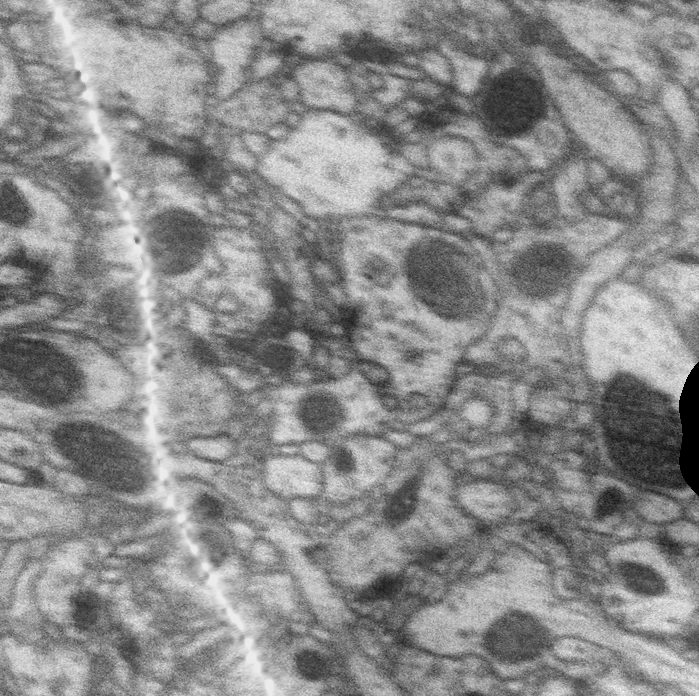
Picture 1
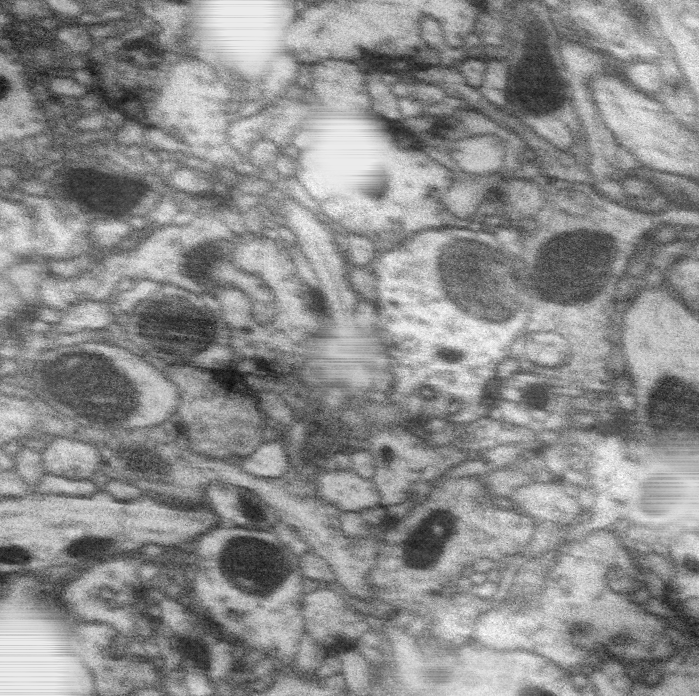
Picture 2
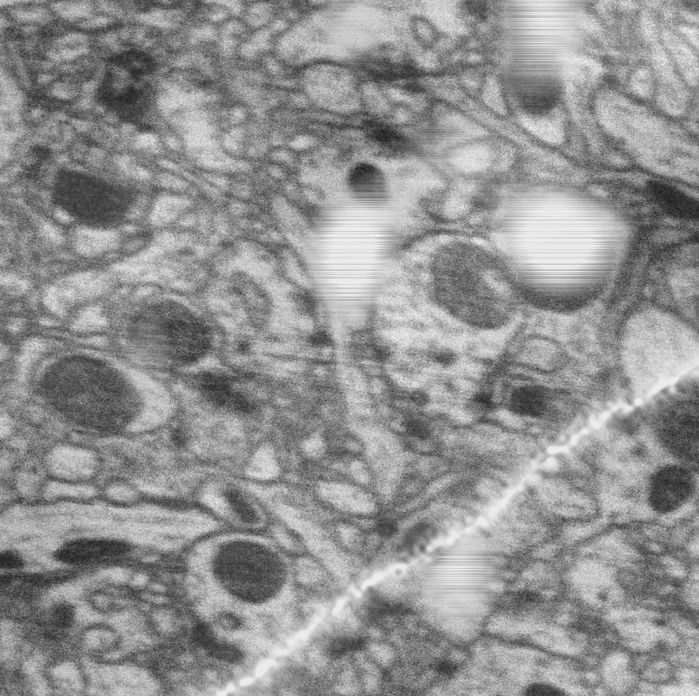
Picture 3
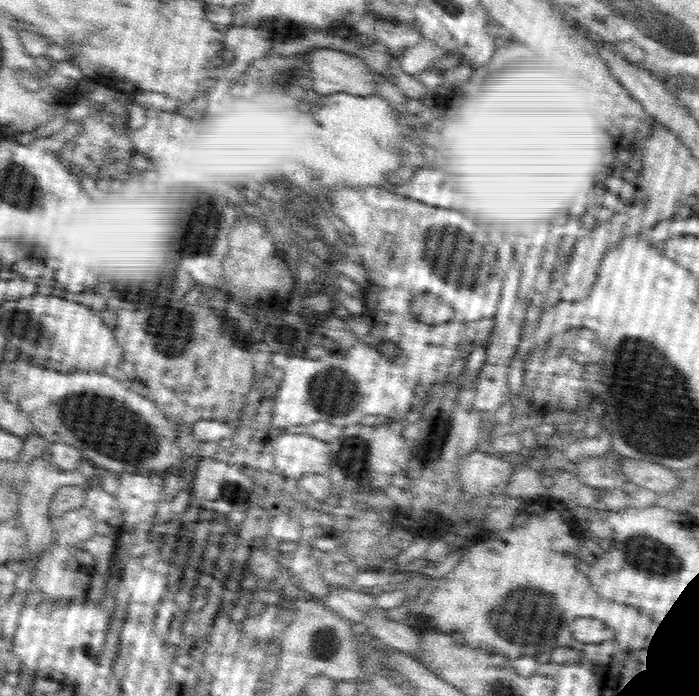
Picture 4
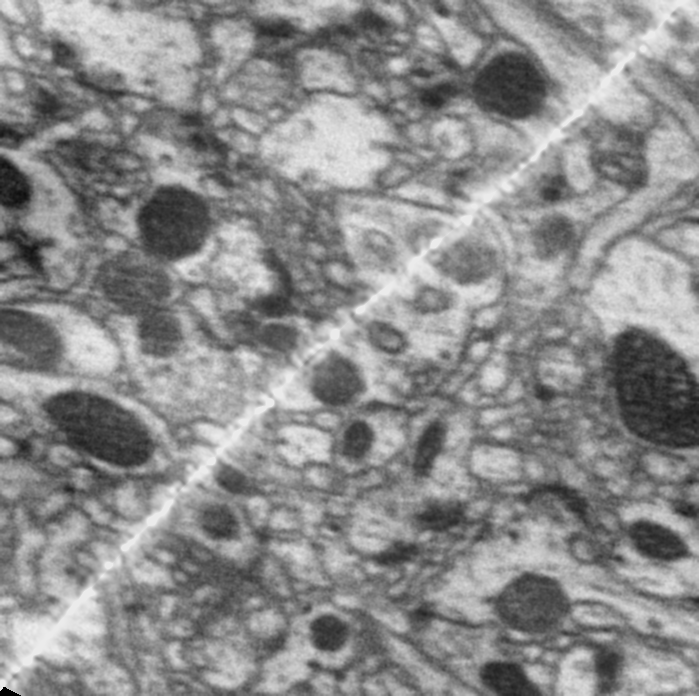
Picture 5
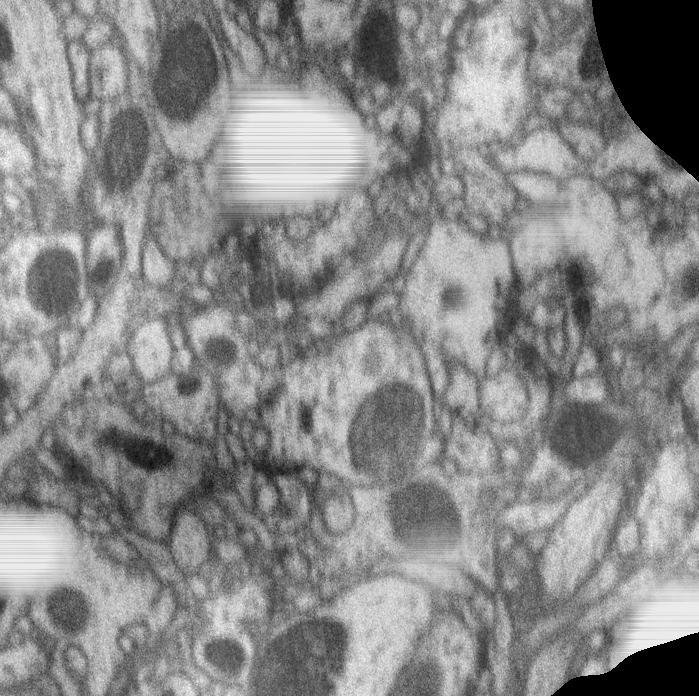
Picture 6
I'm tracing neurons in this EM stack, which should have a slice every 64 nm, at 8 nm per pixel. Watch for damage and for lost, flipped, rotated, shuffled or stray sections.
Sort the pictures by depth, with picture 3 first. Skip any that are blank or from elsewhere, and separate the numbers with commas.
3, 2, 6, 1, 5, 4

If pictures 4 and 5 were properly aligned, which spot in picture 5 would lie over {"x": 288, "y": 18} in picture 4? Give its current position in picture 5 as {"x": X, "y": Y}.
{"x": 275, "y": 18}

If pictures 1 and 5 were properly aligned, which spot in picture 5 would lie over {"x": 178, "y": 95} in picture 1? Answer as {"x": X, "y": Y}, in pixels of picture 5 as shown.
{"x": 176, "y": 78}

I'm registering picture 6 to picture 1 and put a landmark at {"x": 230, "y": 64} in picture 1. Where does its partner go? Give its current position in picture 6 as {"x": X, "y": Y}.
{"x": 524, "y": 156}

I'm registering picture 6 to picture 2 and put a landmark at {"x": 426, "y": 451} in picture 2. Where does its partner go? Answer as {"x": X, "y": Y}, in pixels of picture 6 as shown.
{"x": 208, "y": 421}

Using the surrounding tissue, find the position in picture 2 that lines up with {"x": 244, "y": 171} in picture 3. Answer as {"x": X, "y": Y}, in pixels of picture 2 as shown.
{"x": 251, "y": 166}

